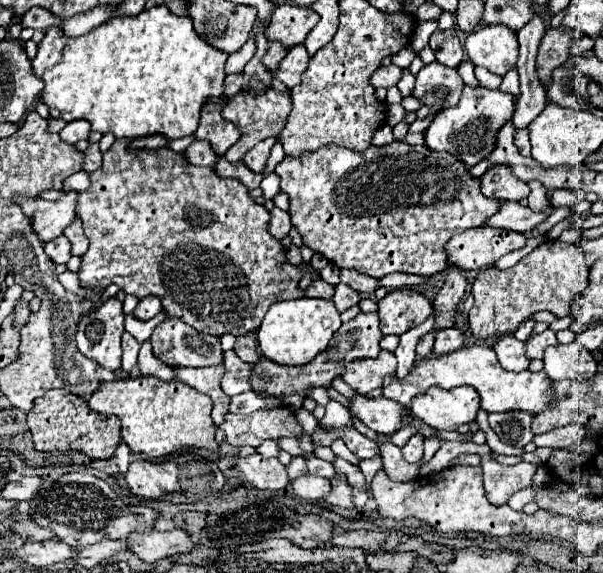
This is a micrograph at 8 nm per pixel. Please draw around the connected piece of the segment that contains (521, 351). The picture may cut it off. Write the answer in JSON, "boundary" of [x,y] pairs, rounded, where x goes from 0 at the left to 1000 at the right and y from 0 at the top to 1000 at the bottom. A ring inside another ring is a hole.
{"boundary":[[[851,585],[831,588],[818,609],[821,609],[834,644],[871,647],[877,640],[877,627],[871,623],[871,602],[864,595],[857,595]]]}

